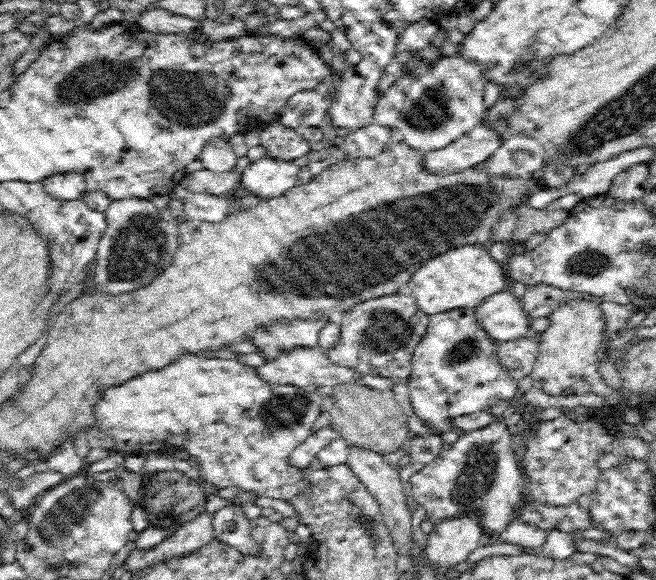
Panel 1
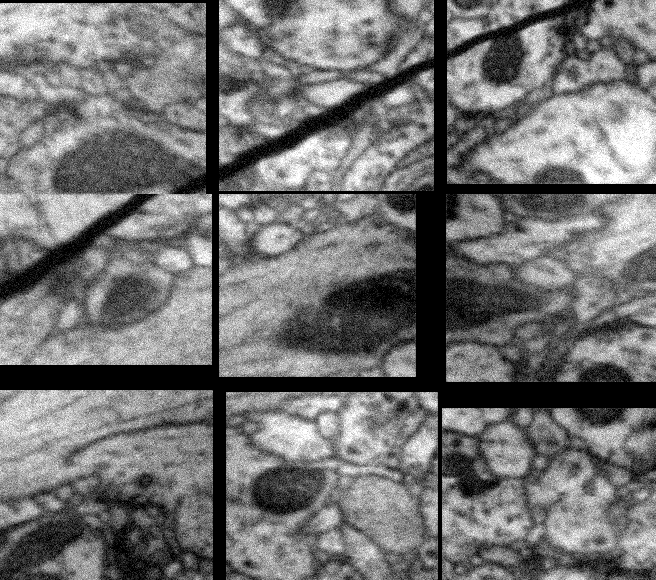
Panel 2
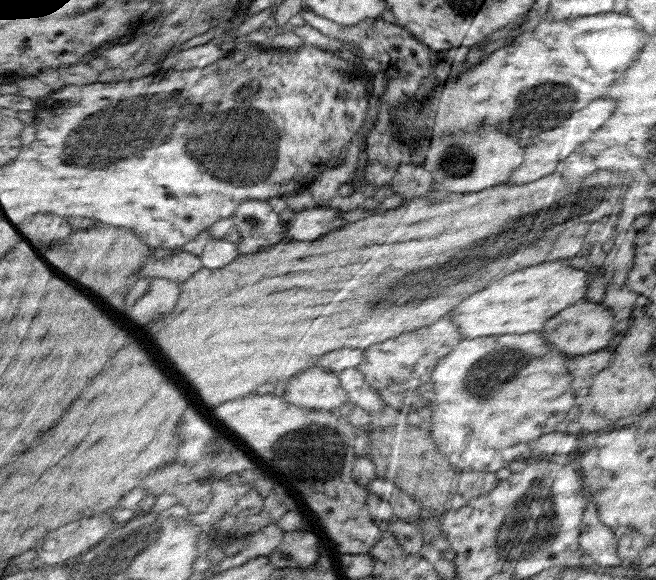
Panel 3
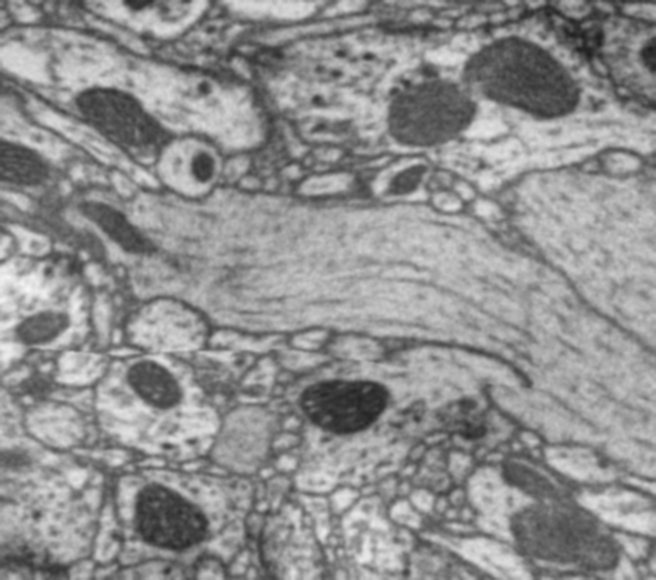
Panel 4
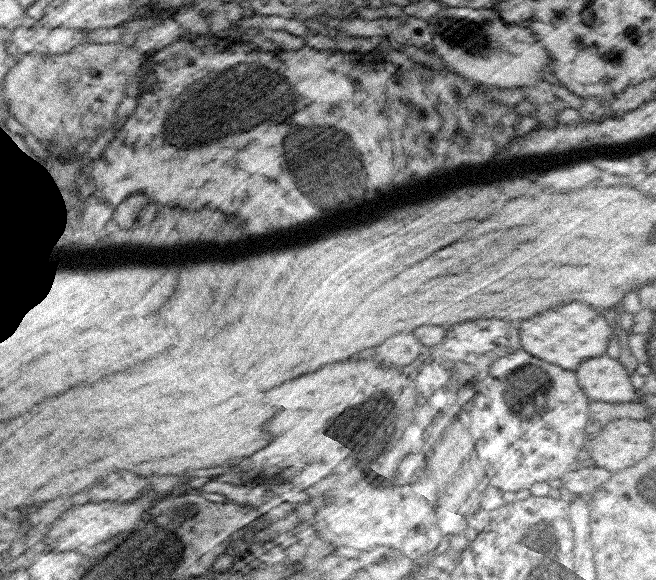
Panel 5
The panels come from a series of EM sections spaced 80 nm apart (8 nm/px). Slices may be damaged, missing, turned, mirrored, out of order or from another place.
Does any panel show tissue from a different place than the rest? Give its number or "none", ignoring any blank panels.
none

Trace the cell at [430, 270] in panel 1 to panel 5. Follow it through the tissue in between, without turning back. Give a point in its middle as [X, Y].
[565, 338]

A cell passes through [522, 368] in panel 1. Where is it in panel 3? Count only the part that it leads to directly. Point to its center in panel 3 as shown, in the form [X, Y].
[585, 368]

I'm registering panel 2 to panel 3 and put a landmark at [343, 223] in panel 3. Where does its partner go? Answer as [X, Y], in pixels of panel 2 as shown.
[308, 234]

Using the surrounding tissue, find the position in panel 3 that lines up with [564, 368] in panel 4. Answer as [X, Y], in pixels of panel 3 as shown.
[156, 405]

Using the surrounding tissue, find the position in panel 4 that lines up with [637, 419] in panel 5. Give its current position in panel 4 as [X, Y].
[39, 404]

